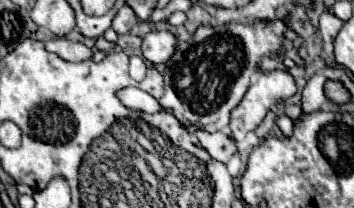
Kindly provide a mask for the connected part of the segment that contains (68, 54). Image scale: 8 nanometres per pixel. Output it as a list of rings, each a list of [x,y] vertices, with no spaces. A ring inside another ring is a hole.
[[[55,38],[45,42],[45,48],[65,62],[83,62],[93,58],[93,50],[87,48],[83,42],[69,42],[67,38]]]

